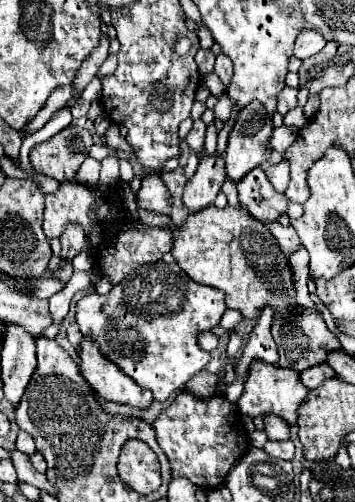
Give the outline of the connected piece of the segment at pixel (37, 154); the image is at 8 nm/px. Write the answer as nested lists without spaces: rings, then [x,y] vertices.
[[[68,126],[50,140],[36,144],[30,152],[30,164],[44,176],[58,182],[70,182],[88,156],[92,144],[92,136],[86,128]]]

